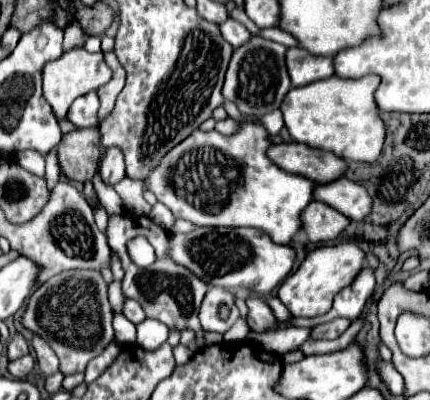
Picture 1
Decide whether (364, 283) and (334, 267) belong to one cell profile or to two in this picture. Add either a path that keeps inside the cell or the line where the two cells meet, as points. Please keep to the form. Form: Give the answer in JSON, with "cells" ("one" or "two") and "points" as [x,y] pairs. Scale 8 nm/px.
{"cells":"two","points":[[319,316],[329,312],[334,297],[341,290],[351,286],[359,272],[366,267]]}

